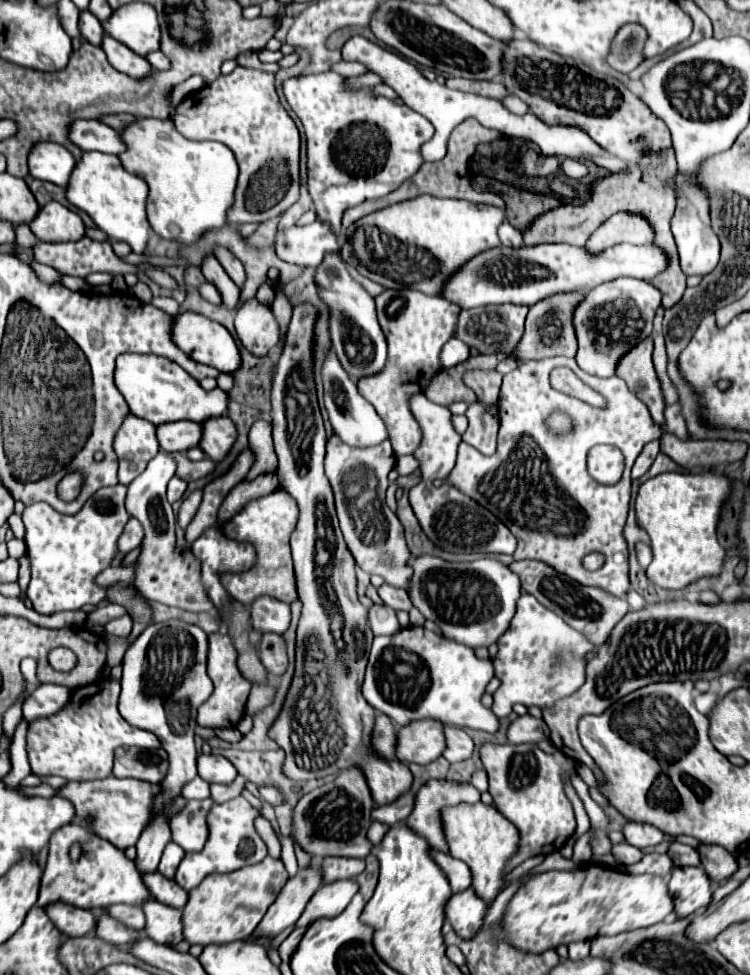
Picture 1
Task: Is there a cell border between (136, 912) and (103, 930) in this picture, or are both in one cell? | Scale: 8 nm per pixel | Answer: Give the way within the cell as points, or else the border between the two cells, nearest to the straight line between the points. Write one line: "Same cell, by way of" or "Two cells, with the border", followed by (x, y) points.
Two cells, with the border (108, 908), (108, 912), (110, 912), (114, 919), (118, 919), (126, 927), (142, 933)

